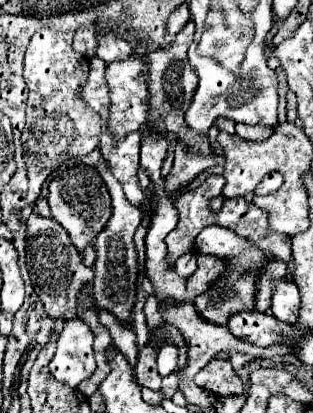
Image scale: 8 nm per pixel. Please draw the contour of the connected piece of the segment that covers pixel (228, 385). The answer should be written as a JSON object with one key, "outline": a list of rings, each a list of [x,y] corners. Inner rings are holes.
{"outline":[[[224,354],[214,357],[201,369],[195,375],[195,383],[217,397],[243,395],[243,383]]]}

